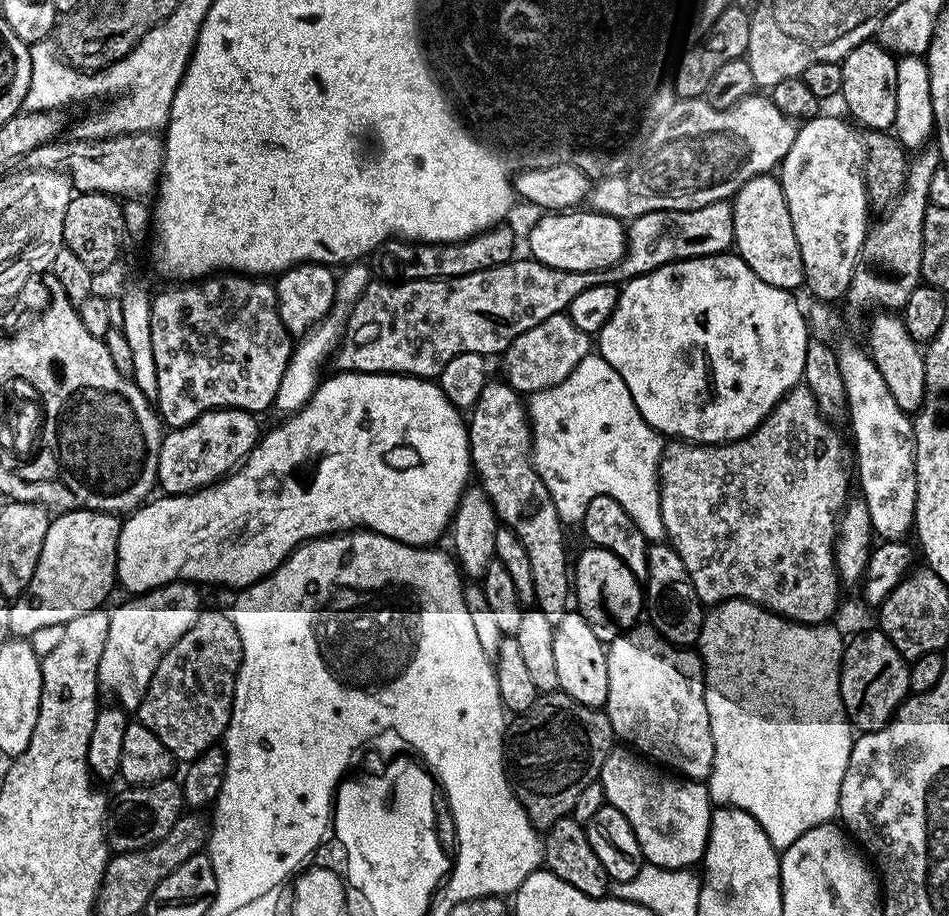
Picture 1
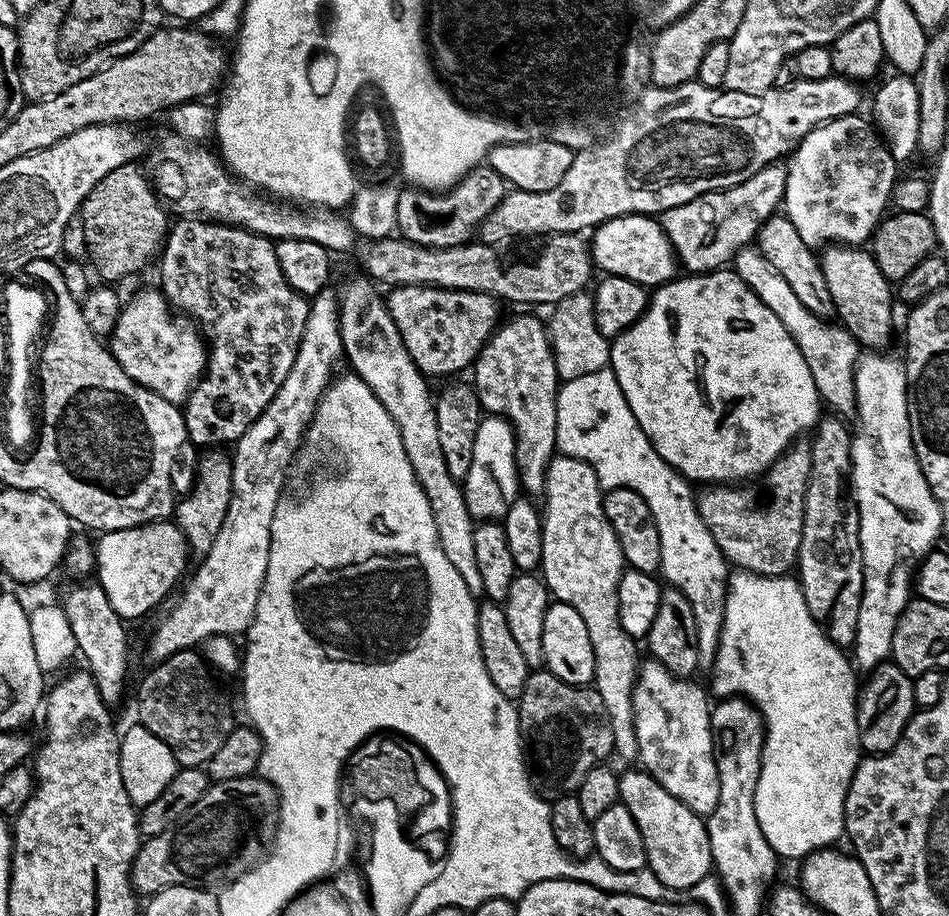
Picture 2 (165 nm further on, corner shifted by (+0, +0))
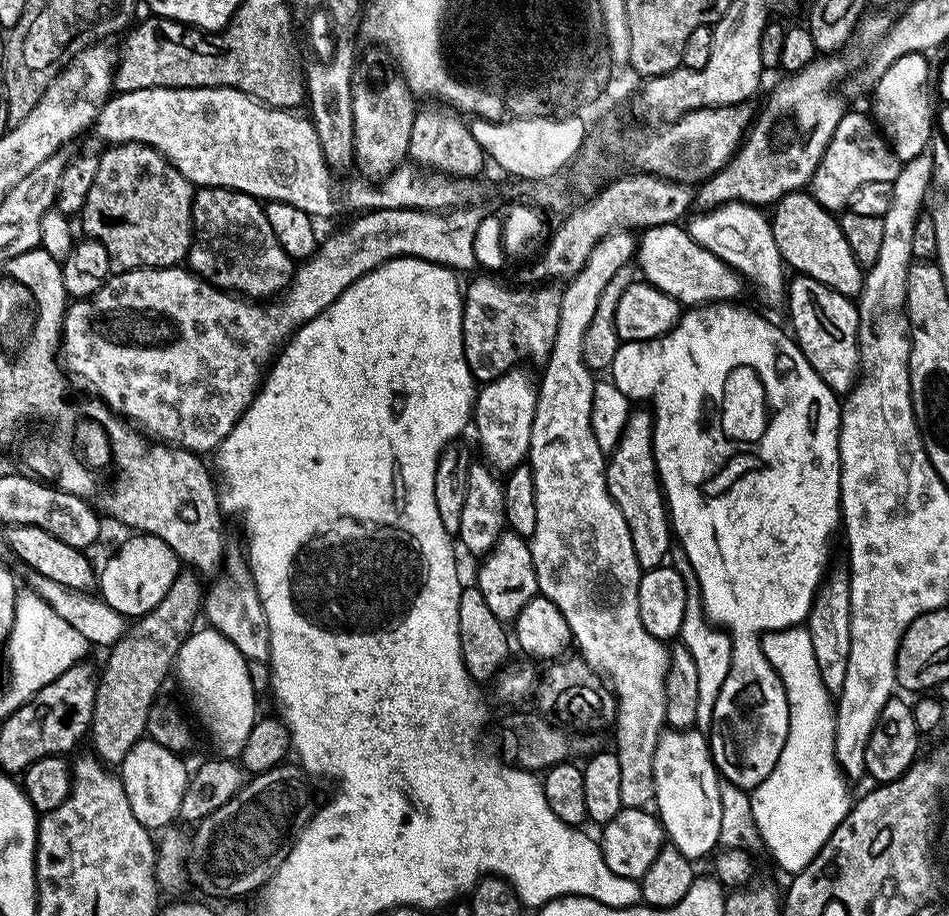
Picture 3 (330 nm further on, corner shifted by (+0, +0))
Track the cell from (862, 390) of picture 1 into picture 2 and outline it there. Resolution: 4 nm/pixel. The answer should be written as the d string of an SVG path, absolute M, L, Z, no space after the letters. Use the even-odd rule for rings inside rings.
M749 246L741 249L734 261L734 271L778 314L778 322L786 326L790 338L802 350L802 358L806 358L806 366L810 366L810 378L814 378L814 386L818 390L821 401L828 404L833 413L848 414L855 413L856 410L856 391L854 390L854 378L856 377L856 361L858 359L858 345L843 326L836 322L829 322L825 317L810 314L806 306L802 306L800 299L794 295L794 290L790 290L790 285L786 283L786 278L766 262L760 249ZM833 323L833 324L832 324ZM857 351L857 352L856 352Z

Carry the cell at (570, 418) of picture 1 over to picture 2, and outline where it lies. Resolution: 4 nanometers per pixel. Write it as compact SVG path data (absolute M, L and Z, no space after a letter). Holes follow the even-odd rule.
M611 367L594 370L594 374L582 374L582 378L563 381L556 393L556 405L558 406L556 446L559 455L576 458L590 465L601 489L634 490L634 494L642 494L646 506L650 506L650 514L654 514L654 526L658 526L658 542L662 542L659 575L665 581L668 579L667 583L684 594L686 602L690 602L690 610L694 612L694 627L698 630L700 668L711 669L722 630L730 565L725 560L722 550L714 542L706 522L702 522L700 511L696 509L693 485L679 472L675 472L662 458L662 454L658 454L658 450L654 450L650 438L646 438L642 426L638 426L638 418L634 418L634 410L630 410L630 402L626 402L626 394L622 394L622 386L618 386L618 378L612 373Z

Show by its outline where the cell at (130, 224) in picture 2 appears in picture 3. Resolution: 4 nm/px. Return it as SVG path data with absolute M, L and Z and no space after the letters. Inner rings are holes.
M114 144L103 149L99 153L98 174L94 174L94 186L90 186L90 194L86 194L84 211L84 228L89 237L102 246L106 246L106 254L110 254L110 265L113 269L129 272L132 268L171 268L179 265L188 255L188 247L192 244L192 197L194 186L182 175L175 166L167 160L158 150L154 150L145 144Z

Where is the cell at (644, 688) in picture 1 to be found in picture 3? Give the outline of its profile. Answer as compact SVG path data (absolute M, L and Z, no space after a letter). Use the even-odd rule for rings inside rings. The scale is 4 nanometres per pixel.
M665 730L654 750L655 815L671 845L693 862L717 851L722 817L719 797L722 777L712 760L709 737L696 731L700 730Z

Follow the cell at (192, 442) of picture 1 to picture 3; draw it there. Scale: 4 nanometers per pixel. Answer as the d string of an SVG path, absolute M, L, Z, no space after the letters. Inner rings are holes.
M182 570L170 582L170 590L162 594L162 602L154 606L154 610L143 613L137 624L133 623L124 636L107 649L108 661L104 664L104 672L99 673L96 682L96 697L94 698L94 714L92 715L92 727L90 729L90 741L92 740L91 751L96 759L104 761L108 766L119 766L126 758L126 754L137 744L145 739L148 730L148 715L153 704L161 695L160 687L164 679L169 679L176 663L178 650L182 650L182 642L186 642L188 635L193 632L192 624L202 612L205 587L201 584L201 577L192 570Z

